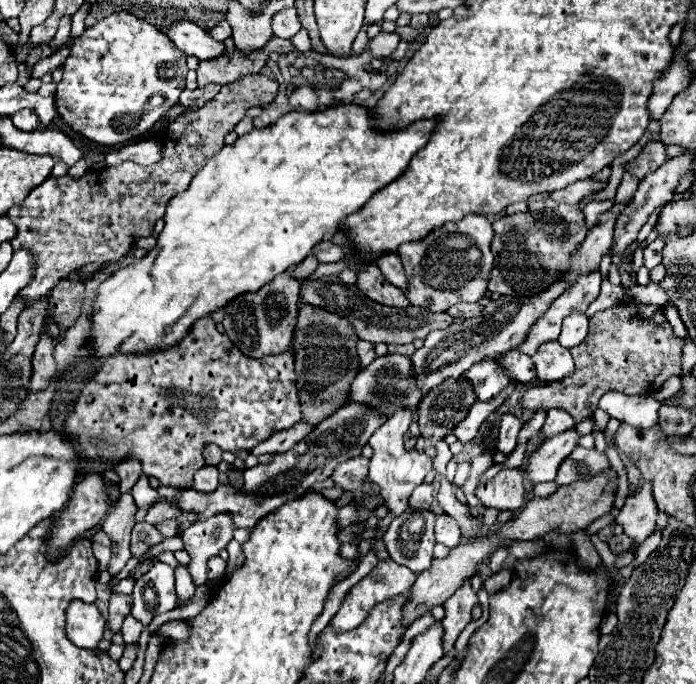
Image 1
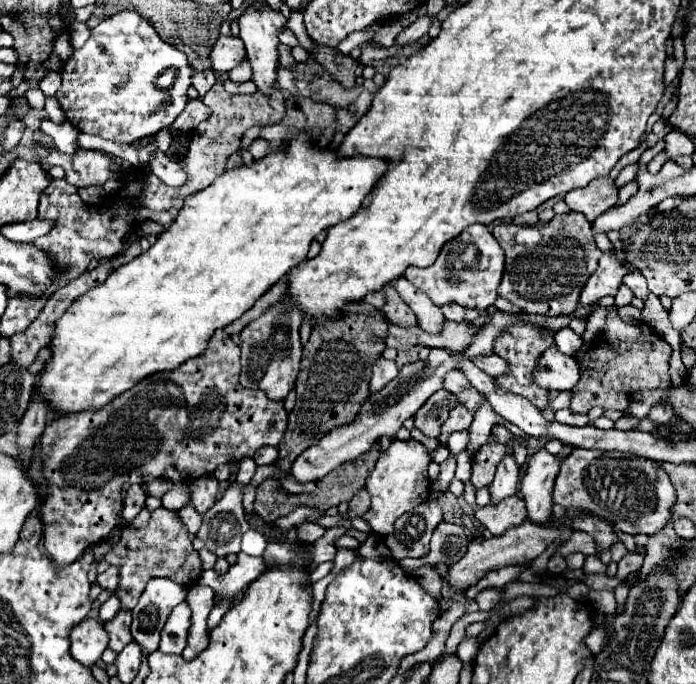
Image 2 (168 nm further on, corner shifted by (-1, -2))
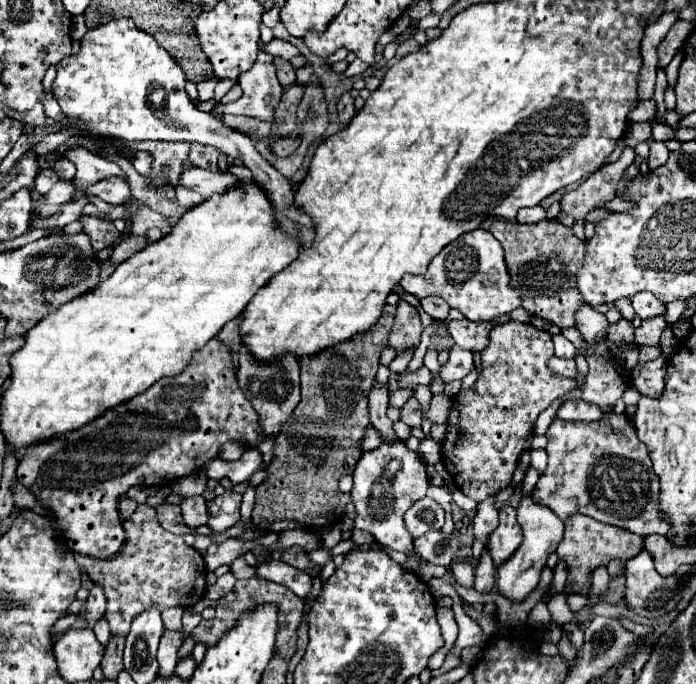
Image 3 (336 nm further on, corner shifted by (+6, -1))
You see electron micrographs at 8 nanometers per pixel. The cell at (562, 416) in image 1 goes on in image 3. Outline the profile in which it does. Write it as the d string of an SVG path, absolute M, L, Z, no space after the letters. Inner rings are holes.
M568 399L558 409L558 417L568 421L598 421L602 417L602 411L594 403L588 403L582 399Z

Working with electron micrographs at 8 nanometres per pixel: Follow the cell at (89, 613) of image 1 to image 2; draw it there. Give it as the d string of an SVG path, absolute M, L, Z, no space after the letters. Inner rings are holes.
M85 618L83 622L79 622L71 630L69 638L71 638L73 658L85 666L93 666L101 658L103 650L107 648L107 642L109 642L109 636L107 636L103 624L93 618Z

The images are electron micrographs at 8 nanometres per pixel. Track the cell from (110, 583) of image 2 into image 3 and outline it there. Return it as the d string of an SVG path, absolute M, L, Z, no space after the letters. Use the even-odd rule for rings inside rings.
M94 585L94 587L90 589L90 595L88 595L88 599L86 599L84 609L86 609L86 615L84 615L84 617L86 617L88 629L94 629L96 621L102 619L104 611L106 611L106 597L104 597L104 591L102 591L100 585Z

